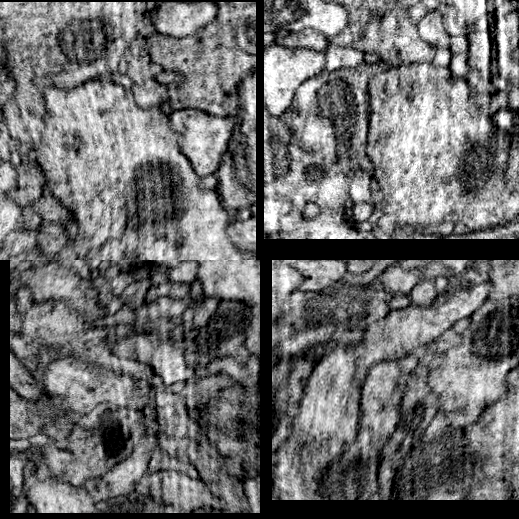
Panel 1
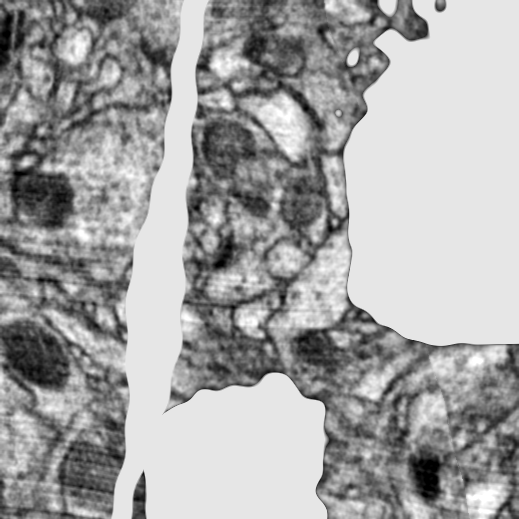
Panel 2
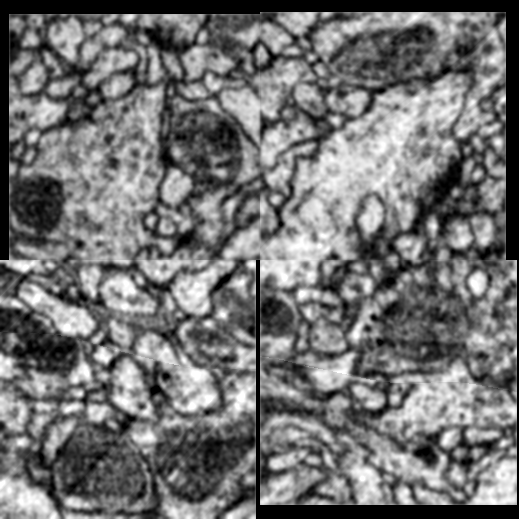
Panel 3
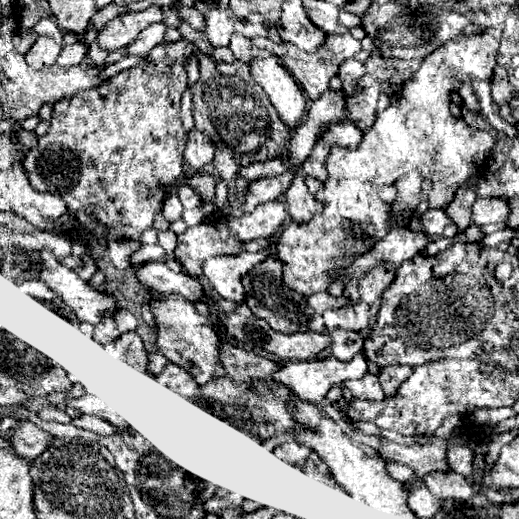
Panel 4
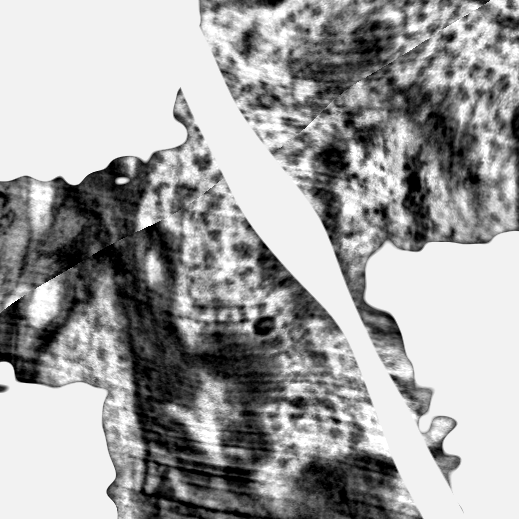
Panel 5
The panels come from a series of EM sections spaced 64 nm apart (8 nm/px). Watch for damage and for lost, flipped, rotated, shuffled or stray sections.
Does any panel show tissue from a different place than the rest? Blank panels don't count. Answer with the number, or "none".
5

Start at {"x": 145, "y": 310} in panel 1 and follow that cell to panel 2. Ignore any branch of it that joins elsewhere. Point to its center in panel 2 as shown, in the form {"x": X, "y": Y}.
{"x": 370, "y": 328}

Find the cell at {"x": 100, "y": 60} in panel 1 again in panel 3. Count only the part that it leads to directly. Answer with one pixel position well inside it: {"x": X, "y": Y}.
{"x": 390, "y": 46}

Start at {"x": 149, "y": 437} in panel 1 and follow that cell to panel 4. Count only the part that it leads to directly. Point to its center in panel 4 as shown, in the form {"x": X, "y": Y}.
{"x": 446, "y": 485}

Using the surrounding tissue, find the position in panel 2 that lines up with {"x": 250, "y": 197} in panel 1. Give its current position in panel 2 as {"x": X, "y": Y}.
{"x": 303, "y": 228}

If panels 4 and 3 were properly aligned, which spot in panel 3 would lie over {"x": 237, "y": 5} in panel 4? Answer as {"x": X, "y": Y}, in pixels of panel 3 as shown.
{"x": 208, "y": 43}

